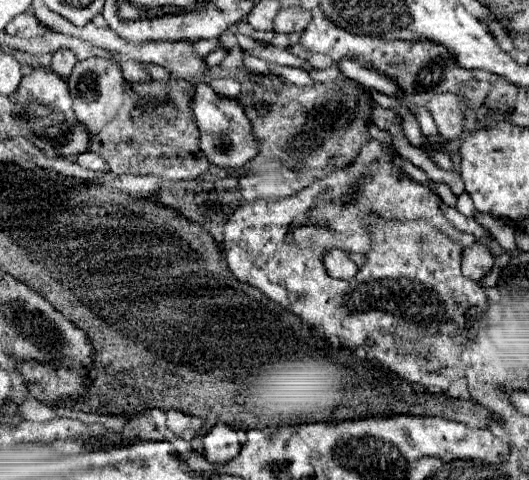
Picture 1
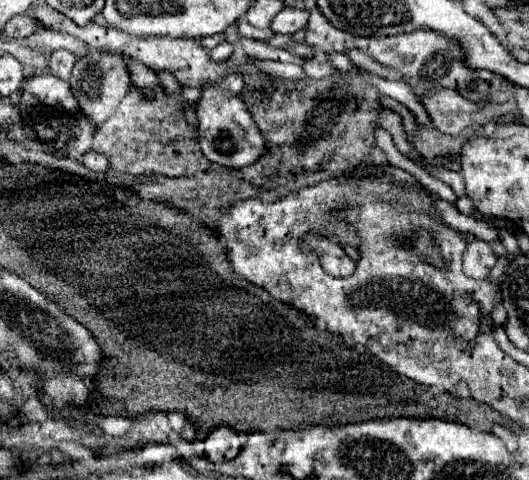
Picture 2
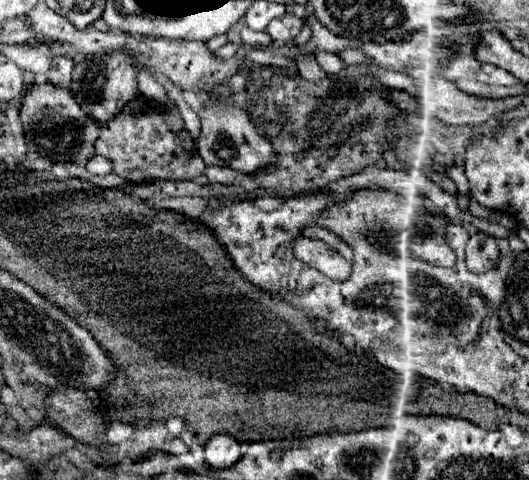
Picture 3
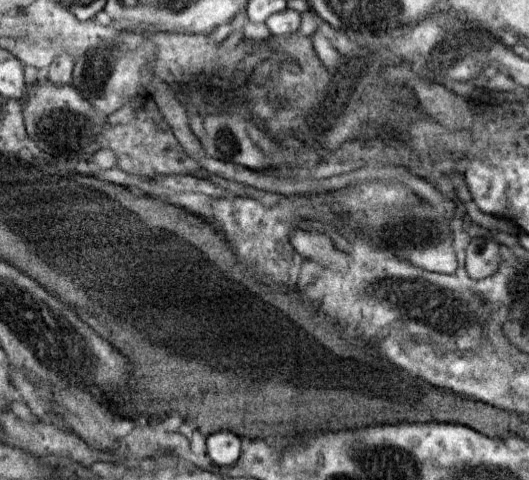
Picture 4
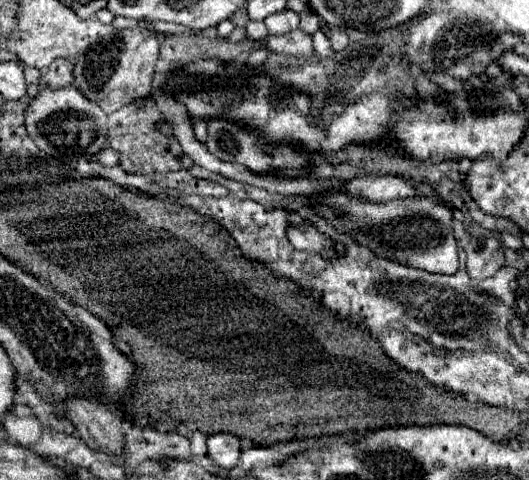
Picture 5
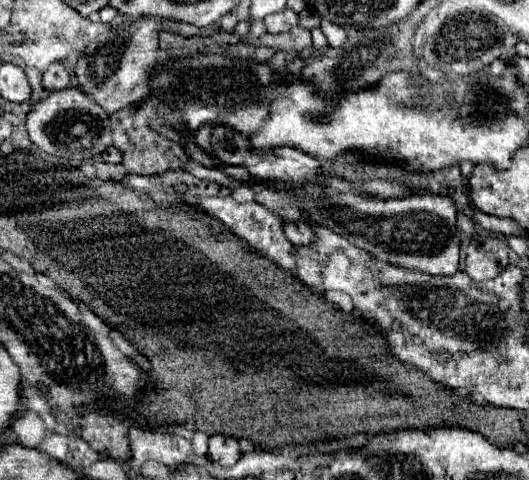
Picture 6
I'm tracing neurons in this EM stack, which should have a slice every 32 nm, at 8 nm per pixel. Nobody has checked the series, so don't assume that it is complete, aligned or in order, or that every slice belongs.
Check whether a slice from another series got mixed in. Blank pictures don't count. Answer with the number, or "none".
none

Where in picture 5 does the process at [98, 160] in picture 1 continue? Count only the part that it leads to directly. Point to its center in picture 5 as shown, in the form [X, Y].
[109, 158]

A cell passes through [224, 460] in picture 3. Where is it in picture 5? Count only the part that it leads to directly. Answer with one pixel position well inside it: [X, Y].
[225, 450]

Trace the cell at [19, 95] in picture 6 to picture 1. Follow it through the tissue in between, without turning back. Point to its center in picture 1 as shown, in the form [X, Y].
[5, 74]

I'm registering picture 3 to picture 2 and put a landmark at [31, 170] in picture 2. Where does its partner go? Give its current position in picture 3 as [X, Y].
[30, 175]

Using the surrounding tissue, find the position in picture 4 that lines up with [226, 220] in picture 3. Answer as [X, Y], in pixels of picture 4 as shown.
[227, 215]

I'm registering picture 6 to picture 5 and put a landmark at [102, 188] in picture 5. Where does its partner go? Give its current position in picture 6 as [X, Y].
[102, 188]

